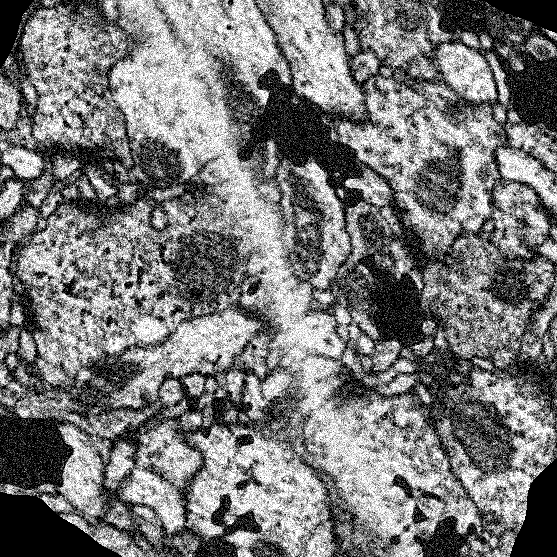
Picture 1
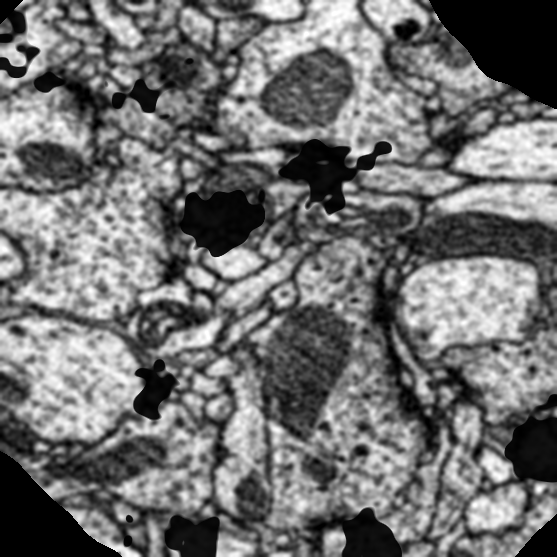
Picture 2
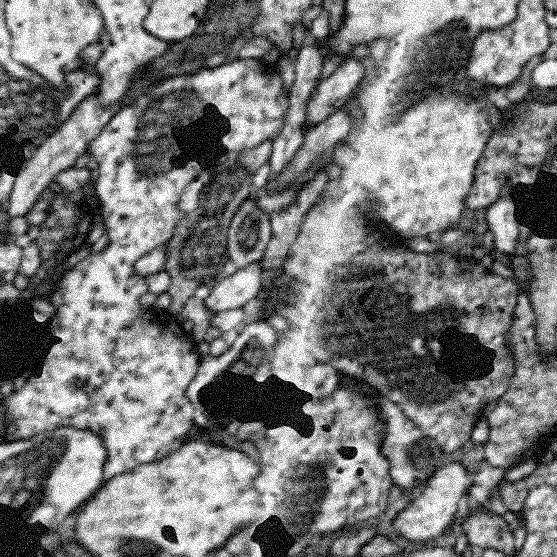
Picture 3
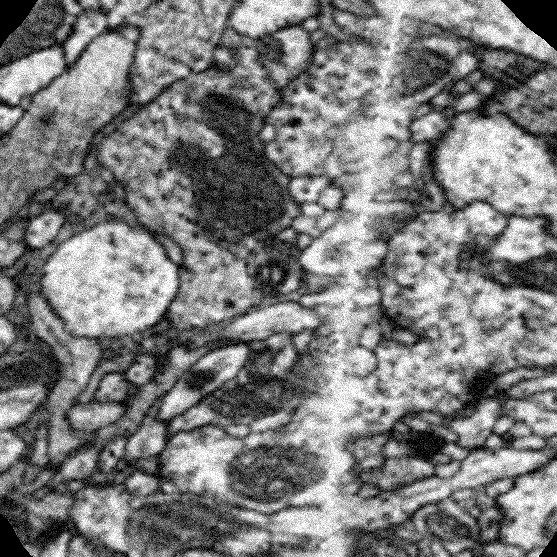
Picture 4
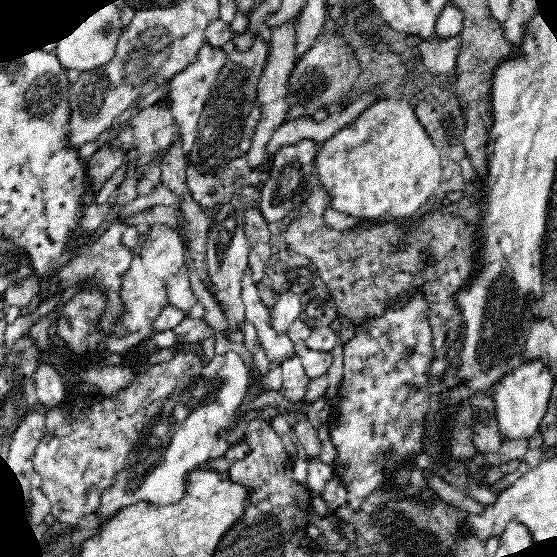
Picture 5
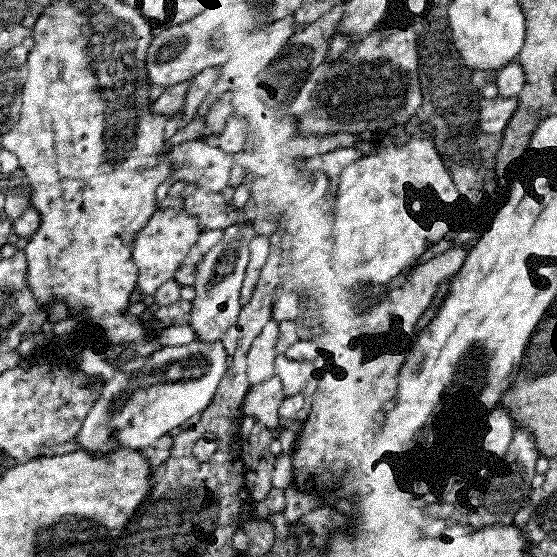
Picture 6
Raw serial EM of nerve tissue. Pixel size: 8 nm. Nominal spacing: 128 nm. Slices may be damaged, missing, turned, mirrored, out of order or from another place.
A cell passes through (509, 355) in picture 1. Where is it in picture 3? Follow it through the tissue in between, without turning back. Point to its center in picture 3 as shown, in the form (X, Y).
(4, 257)

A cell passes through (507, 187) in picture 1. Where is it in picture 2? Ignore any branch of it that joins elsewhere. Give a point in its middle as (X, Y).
(229, 34)

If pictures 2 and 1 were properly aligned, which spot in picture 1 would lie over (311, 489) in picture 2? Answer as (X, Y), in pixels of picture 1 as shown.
(69, 330)

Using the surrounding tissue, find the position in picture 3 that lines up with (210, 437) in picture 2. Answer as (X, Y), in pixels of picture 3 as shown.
(342, 433)

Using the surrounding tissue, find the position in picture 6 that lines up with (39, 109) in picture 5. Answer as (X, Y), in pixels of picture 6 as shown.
(106, 54)

